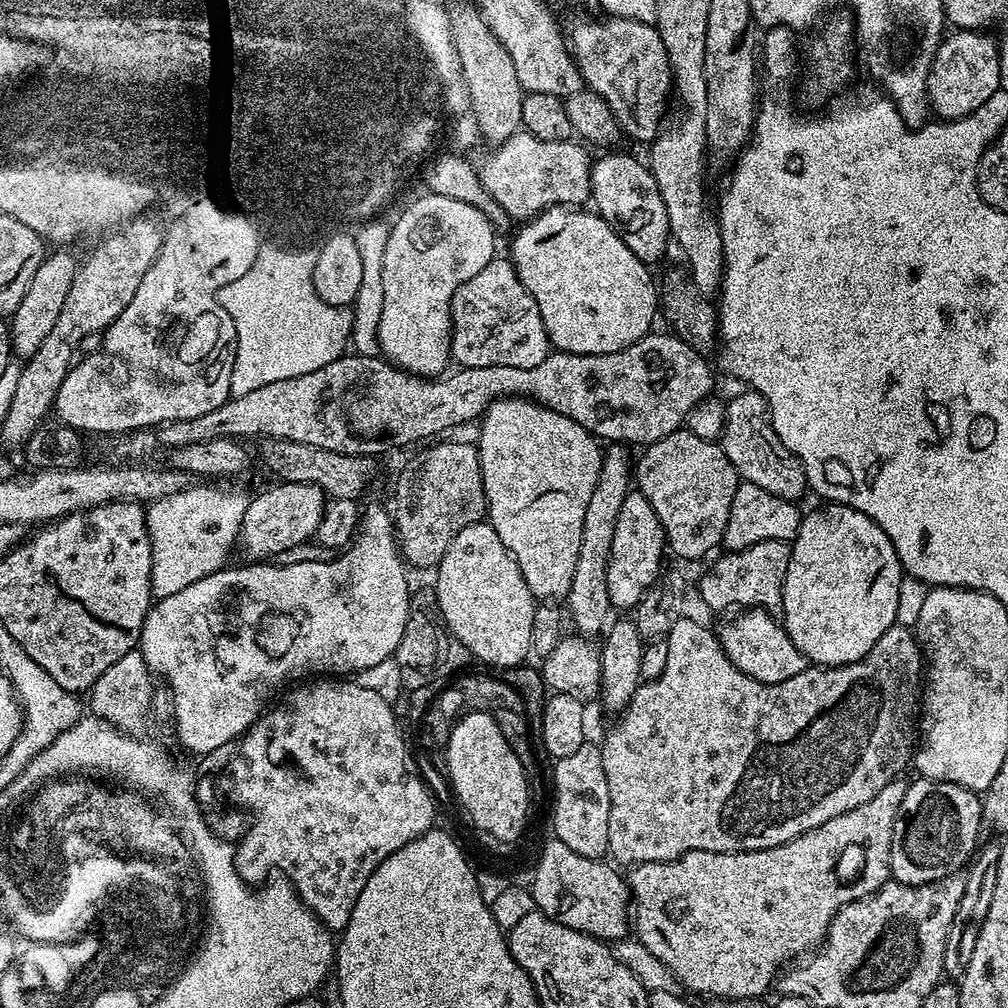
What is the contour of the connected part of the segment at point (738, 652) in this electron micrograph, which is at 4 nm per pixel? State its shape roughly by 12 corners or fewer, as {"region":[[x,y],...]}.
{"region":[[761,608],[718,628],[730,662],[763,684],[786,682],[810,661]]}

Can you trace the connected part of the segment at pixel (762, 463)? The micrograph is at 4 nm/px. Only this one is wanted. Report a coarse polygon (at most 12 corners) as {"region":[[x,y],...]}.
{"region":[[762,394],[724,405],[718,441],[743,483],[783,500],[809,491]]}

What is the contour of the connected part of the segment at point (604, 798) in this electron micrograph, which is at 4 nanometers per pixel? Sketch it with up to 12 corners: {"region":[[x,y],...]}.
{"region":[[601,745],[555,761],[552,832],[582,858],[609,855]]}

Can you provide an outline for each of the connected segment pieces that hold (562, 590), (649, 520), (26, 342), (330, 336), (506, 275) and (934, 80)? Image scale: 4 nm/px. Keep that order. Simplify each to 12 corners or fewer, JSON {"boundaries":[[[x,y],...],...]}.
{"boundaries":[[[519,396],[476,453],[487,523],[537,601],[578,567],[601,441]],[[638,490],[614,526],[609,605],[635,609],[666,557],[662,522]],[[52,250],[10,317],[12,350],[27,358],[54,330],[78,260]],[[257,254],[216,293],[238,349],[232,396],[345,355],[351,307],[316,254]],[[511,259],[452,295],[460,368],[546,362],[538,304]],[[980,30],[945,35],[926,99],[957,120],[1001,91],[1000,49]]]}

